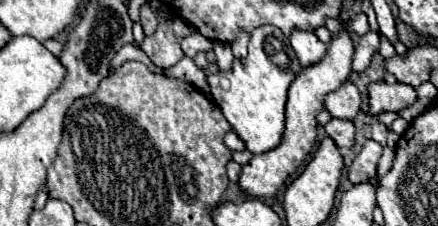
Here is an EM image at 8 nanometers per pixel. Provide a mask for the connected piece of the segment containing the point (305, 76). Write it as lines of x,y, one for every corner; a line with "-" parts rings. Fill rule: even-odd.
342,27
340,33
332,35
326,55
318,63
312,63
312,65
300,69
300,73
296,75
296,79
292,81
292,85
288,89
286,129
284,129
280,145
262,155
254,155
248,161
248,165
242,167
240,187
246,193
256,195
256,197
272,197
280,189
280,185
286,181
286,177
302,165
302,161
312,151
312,145
316,141
316,115
324,109
322,99
328,91
334,91
336,87
340,87
340,83
344,83
348,79
350,67
352,67
350,65
352,55
354,55
354,33
348,27

